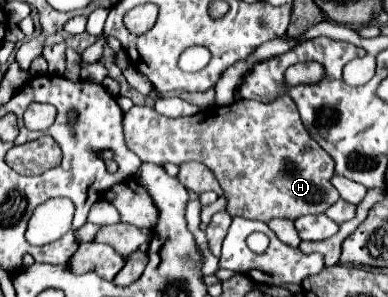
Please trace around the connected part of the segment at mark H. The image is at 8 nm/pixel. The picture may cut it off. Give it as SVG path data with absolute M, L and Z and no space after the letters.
M286 94L267 104L257 100L235 100L229 106L215 106L187 118L167 118L149 106L133 106L123 116L123 126L125 144L141 158L141 162L153 162L157 166L165 166L167 162L177 166L191 160L203 162L217 176L225 198L229 200L227 212L231 216L245 216L261 222L269 222L271 218L279 216L297 220L305 214L321 214L329 206L331 208L325 214L337 224L343 224L355 216L357 206L345 202L331 184L335 174L333 160L329 154L325 154L325 150L321 150L321 146L317 146L317 142L313 142L313 138L309 138L309 132L301 124L295 102Z

